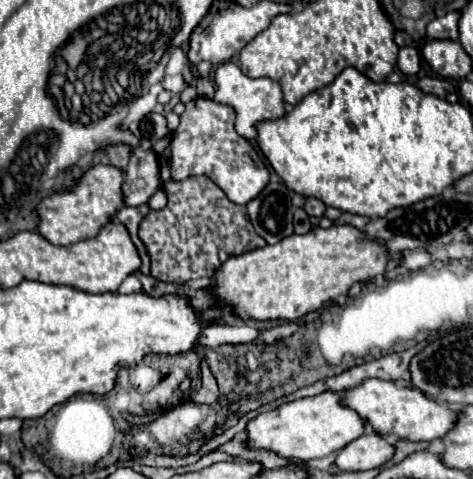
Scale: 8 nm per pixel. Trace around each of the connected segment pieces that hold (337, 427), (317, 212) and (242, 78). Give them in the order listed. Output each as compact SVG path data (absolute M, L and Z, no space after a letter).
M322 392L320 396L300 398L282 404L270 412L258 414L248 422L244 442L252 450L270 450L282 458L308 462L338 452L340 448L344 448L344 444L350 444L360 434L364 434L364 424L360 424L360 416L340 404L338 392Z
M306 198L304 210L306 210L306 214L308 214L308 216L322 218L322 216L324 216L324 210L326 210L326 206L324 206L324 202L320 202L320 200L316 200L316 198Z
M224 62L224 64L220 64L216 68L214 82L216 82L214 100L234 108L234 112L236 112L234 128L250 144L254 144L254 138L256 138L256 128L254 128L256 122L260 122L260 120L276 120L276 118L284 116L284 112L286 112L280 84L276 80L272 80L272 78L248 78L236 64Z

